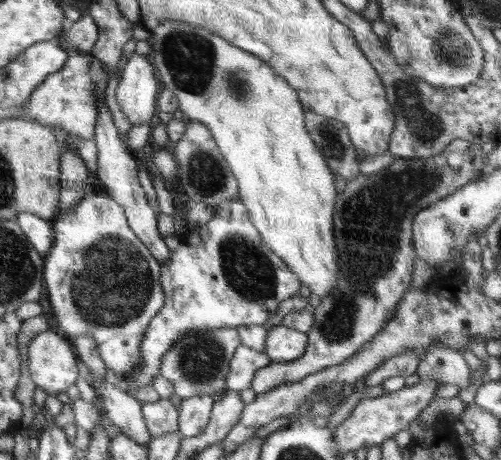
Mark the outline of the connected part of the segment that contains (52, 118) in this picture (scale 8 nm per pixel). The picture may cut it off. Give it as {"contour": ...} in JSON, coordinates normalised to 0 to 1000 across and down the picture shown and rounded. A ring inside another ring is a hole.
{"contour":[[[178,113],[138,117],[130,143],[100,161],[40,230],[40,257],[70,261],[86,274],[118,278],[146,296],[182,304],[194,261],[194,224],[210,213],[216,161],[204,150],[200,130]]]}

